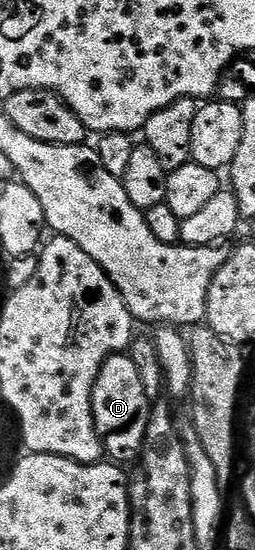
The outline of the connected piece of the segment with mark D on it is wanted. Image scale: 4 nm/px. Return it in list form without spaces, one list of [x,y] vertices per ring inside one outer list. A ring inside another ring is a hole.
[[[114,353],[100,367],[92,387],[94,429],[102,439],[105,456],[111,462],[137,462],[142,455],[144,435],[148,431],[152,403],[144,393],[143,380],[136,365],[126,353]]]

